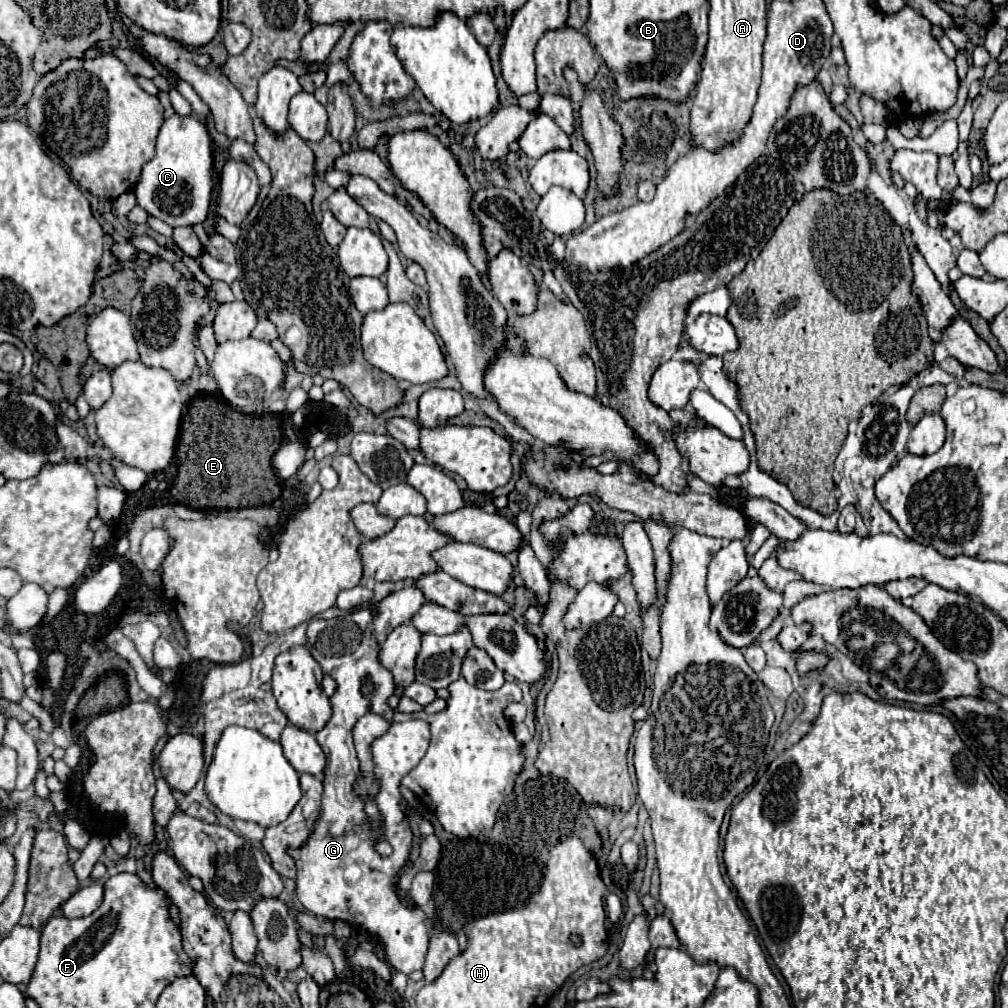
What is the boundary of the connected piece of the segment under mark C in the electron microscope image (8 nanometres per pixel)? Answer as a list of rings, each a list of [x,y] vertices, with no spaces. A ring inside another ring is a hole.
[[[169,116],[157,136],[157,152],[141,168],[135,184],[137,204],[173,228],[203,224],[211,200],[211,164],[211,138],[205,124],[195,116]]]

